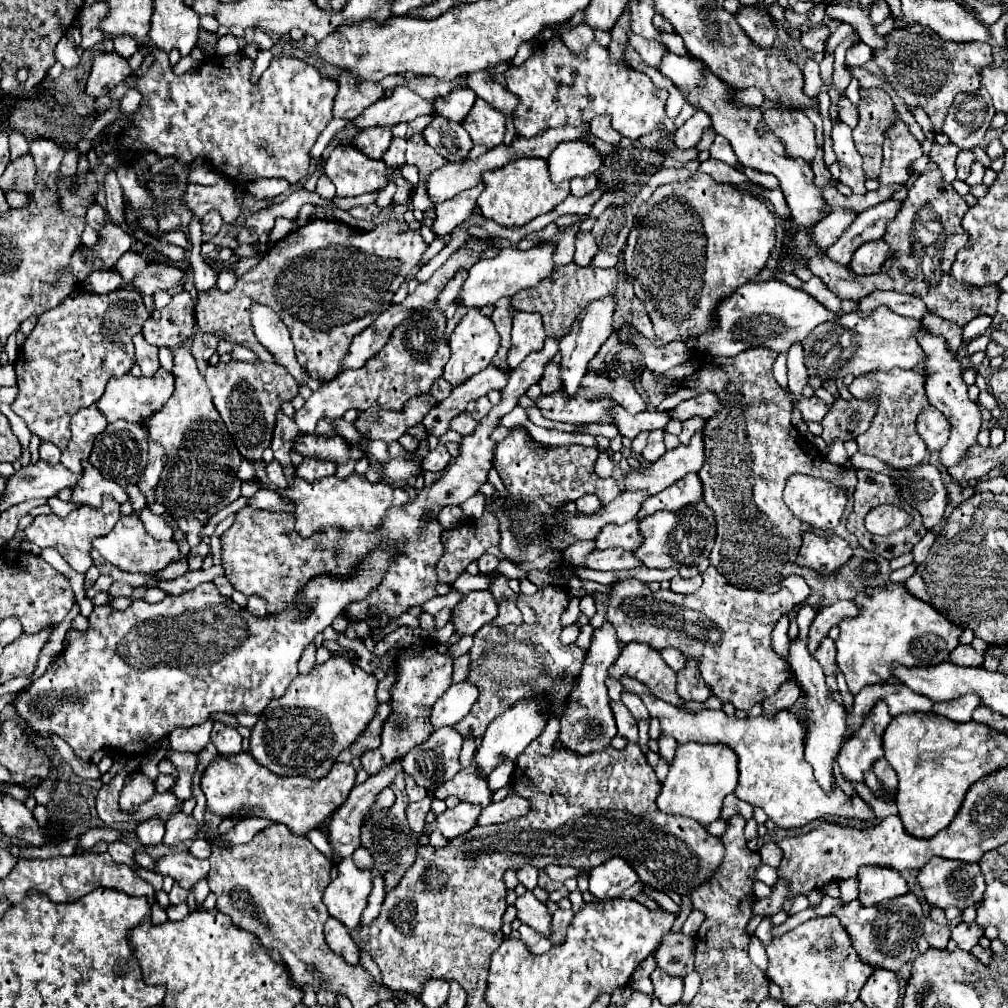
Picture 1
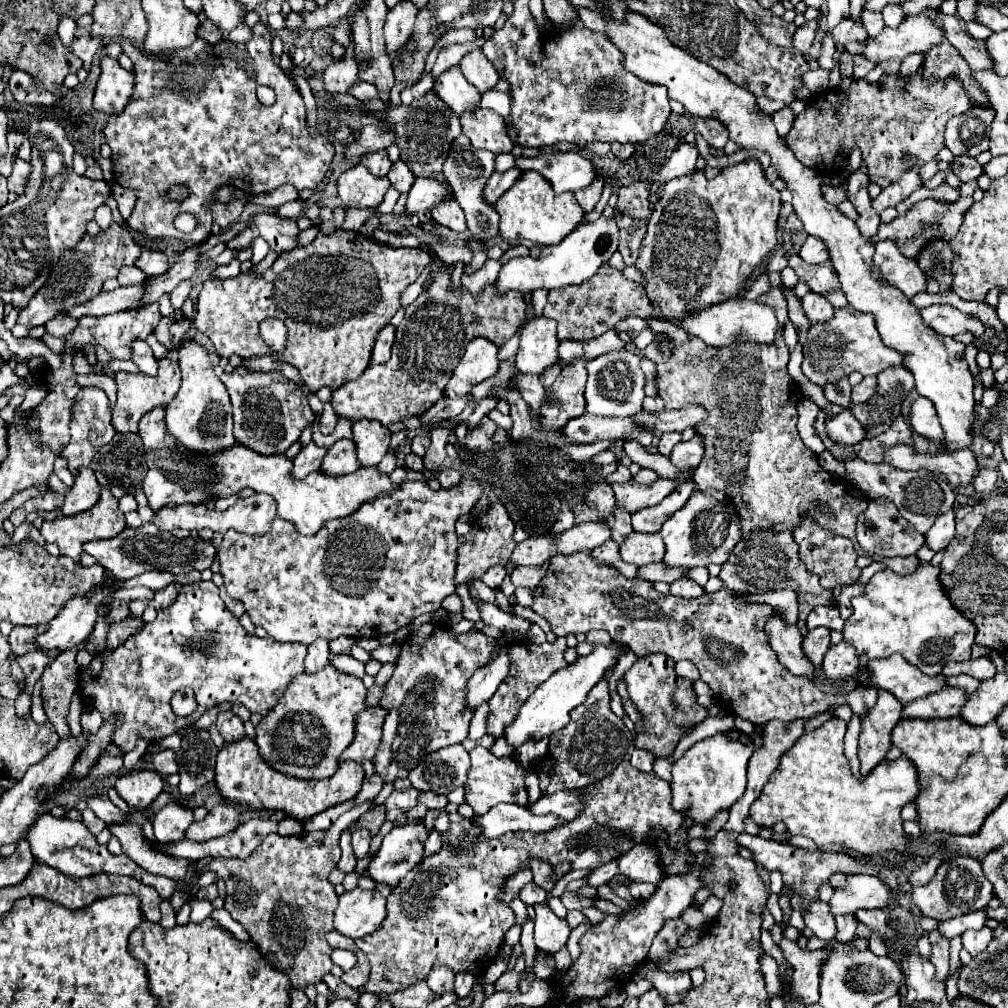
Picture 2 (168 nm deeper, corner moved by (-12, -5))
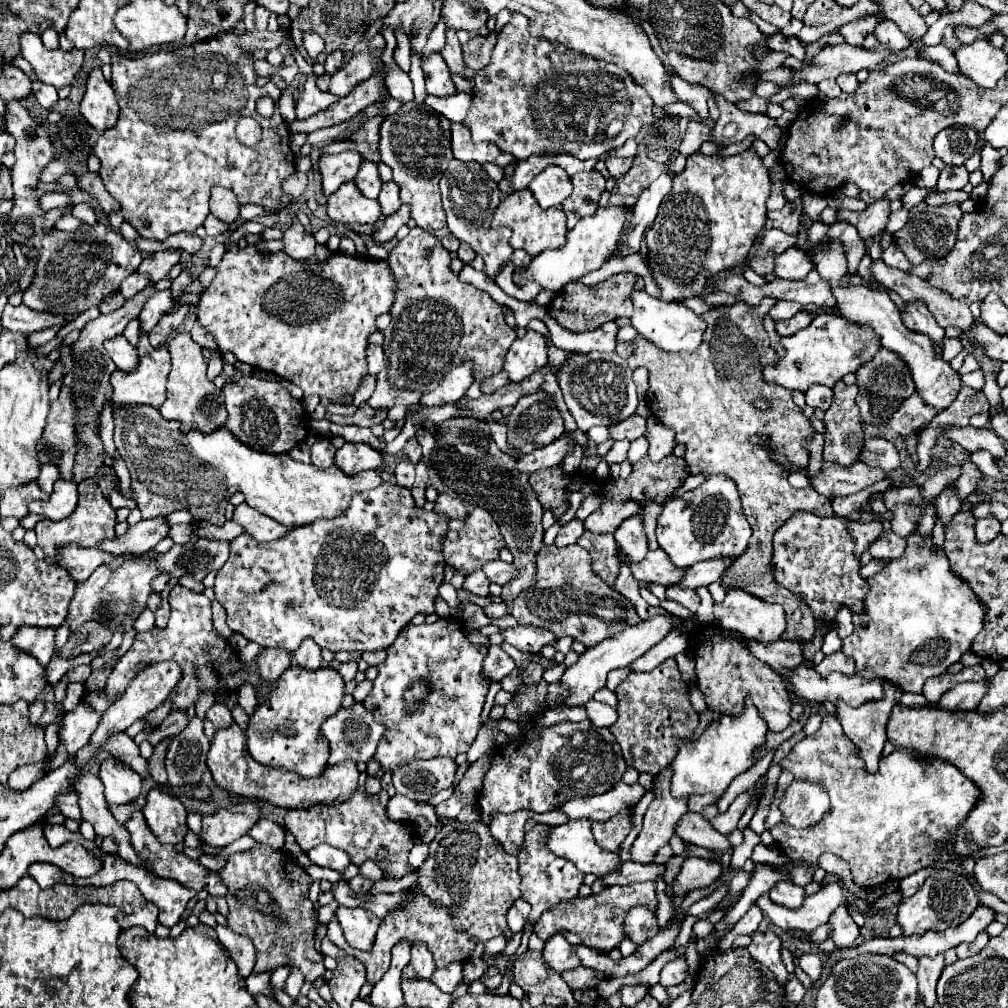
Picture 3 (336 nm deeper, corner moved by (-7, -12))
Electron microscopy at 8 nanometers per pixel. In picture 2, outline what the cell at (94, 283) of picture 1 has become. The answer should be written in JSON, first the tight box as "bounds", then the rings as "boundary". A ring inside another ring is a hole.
{"bounds":[118,267,146,285],"boundary":[[[122,267],[122,271],[118,273],[120,285],[136,285],[136,283],[144,283],[144,281],[146,281],[146,273],[138,271],[138,267]]]}

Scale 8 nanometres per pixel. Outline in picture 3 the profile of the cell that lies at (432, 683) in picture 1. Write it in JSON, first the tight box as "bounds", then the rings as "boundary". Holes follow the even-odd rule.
{"bounds":[363,618,489,772],"boundary":[[[439,618],[435,624],[407,626],[387,648],[387,660],[377,666],[379,676],[373,682],[373,690],[363,700],[363,706],[373,714],[375,722],[385,726],[385,734],[375,752],[375,760],[385,772],[395,772],[407,762],[421,758],[455,758],[457,754],[465,754],[475,740],[489,690],[489,682],[481,682],[481,662],[487,654],[487,646],[471,644],[461,628],[463,622],[459,618]]]}

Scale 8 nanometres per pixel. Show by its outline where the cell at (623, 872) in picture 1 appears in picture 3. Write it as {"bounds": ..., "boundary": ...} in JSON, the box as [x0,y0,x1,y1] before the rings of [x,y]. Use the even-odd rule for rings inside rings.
{"bounds":[631,768,687,864],"boundary":[[[665,768],[661,774],[655,776],[653,784],[657,798],[649,804],[647,814],[643,818],[643,828],[639,836],[635,838],[631,846],[631,860],[639,864],[651,864],[657,850],[675,834],[677,822],[687,814],[687,802],[685,798],[673,798],[671,796],[671,774],[669,768]]]}

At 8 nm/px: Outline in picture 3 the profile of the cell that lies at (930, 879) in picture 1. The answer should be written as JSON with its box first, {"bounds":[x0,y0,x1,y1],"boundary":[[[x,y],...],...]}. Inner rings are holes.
{"bounds":[897,870,979,936],"boundary":[[[941,870],[929,876],[913,896],[901,900],[897,922],[901,924],[905,936],[925,934],[927,930],[947,930],[949,926],[959,926],[961,922],[965,922],[975,912],[977,906],[979,906],[979,900],[969,880],[965,878],[965,874]]]}

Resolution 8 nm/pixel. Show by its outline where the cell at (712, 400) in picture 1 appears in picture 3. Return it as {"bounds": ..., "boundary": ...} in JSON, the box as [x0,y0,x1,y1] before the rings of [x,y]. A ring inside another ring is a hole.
{"bounds":[609,414,647,440],"boundary":[[[639,414],[629,416],[625,422],[617,422],[617,426],[609,426],[609,432],[613,436],[613,440],[637,440],[641,436],[645,436],[647,432],[647,420],[641,418]]]}

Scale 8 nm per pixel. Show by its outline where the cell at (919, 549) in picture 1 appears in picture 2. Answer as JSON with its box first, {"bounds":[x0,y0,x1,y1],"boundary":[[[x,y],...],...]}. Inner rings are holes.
{"bounds":[926,509,954,551],"boundary":[[[954,509],[938,515],[934,527],[930,527],[930,531],[926,533],[926,543],[934,551],[940,551],[952,541],[952,537],[954,537]]]}

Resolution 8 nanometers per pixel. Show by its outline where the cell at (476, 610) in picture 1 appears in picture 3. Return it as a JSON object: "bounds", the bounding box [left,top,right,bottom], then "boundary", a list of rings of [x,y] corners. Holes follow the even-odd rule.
{"bounds":[501,626,557,652],"boundary":[[[539,626],[501,628],[501,634],[507,644],[515,646],[521,652],[539,652],[545,644],[553,644],[557,640],[555,634],[549,634],[549,630]]]}

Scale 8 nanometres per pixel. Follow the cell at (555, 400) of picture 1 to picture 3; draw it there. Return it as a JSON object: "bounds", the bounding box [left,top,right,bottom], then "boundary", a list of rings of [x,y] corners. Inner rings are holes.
{"bounds":[483,372,511,394],"boundary":[[[499,372],[499,374],[495,374],[495,376],[491,376],[491,378],[487,378],[485,382],[483,382],[483,394],[493,394],[495,390],[499,390],[499,388],[503,388],[503,386],[507,386],[507,384],[511,384],[511,380],[509,380],[509,376],[505,374],[505,372]]]}

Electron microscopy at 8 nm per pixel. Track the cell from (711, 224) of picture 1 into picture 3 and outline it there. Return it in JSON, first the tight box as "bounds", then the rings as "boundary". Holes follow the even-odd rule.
{"bounds":[645,150,771,302],"boundary":[[[745,150],[741,154],[727,158],[703,156],[701,152],[691,154],[687,158],[687,168],[673,180],[671,192],[661,202],[653,226],[649,226],[649,230],[645,232],[647,266],[661,290],[659,298],[669,302],[681,302],[691,296],[703,296],[709,278],[743,264],[755,240],[765,228],[767,222],[765,204],[769,200],[769,194],[771,180],[767,168],[761,164],[761,158],[753,150]]]}

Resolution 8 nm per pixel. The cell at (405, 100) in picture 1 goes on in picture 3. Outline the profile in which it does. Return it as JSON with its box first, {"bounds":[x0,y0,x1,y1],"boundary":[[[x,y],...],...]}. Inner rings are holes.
{"bounds":[319,150,363,194],"boundary":[[[355,150],[321,156],[319,168],[321,168],[321,174],[323,174],[325,194],[333,194],[343,182],[353,180],[357,176],[361,162],[363,162],[363,158]]]}

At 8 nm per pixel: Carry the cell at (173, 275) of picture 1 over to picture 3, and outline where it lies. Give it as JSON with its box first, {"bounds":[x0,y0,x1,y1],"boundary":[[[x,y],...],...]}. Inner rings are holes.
{"bounds":[1,304,67,332],"boundary":[[[7,304],[3,314],[1,314],[1,324],[3,328],[11,332],[33,332],[33,330],[47,330],[51,326],[61,326],[67,322],[67,316],[63,314],[49,314],[49,312],[35,312],[27,308],[25,304],[21,306],[11,306]]]}

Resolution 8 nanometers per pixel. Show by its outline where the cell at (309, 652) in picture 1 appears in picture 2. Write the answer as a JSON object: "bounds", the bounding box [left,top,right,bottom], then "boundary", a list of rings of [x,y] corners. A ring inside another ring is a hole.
{"bounds":[304,639,330,673],"boundary":[[[316,639],[314,643],[310,643],[308,645],[308,655],[304,659],[306,671],[314,673],[314,671],[320,671],[322,667],[326,667],[328,665],[328,655],[330,655],[330,649],[328,649],[326,639]]]}

